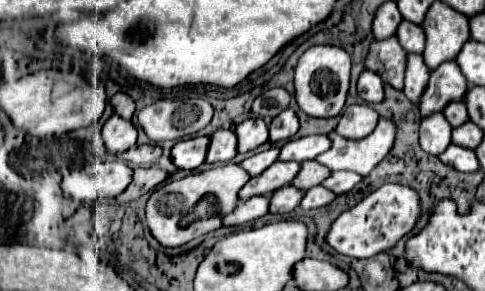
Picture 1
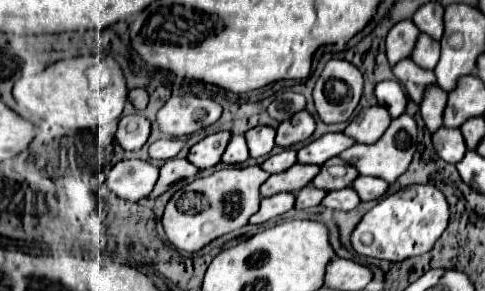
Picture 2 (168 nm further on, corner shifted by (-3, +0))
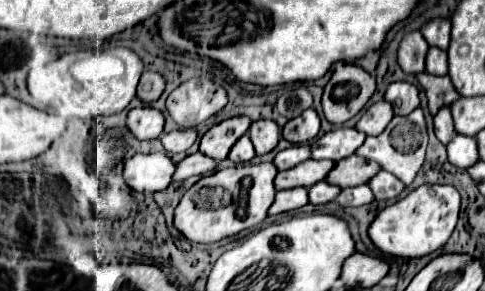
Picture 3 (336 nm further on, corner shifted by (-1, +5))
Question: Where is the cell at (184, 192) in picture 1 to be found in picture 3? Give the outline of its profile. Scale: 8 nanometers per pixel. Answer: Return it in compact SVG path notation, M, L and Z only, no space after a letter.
M263 162L263 164L223 168L209 176L199 178L179 200L173 214L173 226L189 242L197 244L219 242L225 236L257 226L267 216L267 210L275 198L275 188L273 188L275 174L277 168L273 166L273 162Z

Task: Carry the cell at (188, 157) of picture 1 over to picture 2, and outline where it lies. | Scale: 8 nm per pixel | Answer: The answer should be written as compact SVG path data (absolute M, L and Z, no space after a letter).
M219 131L213 135L207 135L205 139L201 139L199 143L195 143L189 151L189 161L193 165L197 165L199 169L209 169L215 167L221 161L221 155L225 153L225 147L231 139L229 131Z

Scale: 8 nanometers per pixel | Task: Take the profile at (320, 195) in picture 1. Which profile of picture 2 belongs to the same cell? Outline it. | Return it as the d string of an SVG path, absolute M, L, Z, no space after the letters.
M351 187L347 189L339 189L339 191L329 191L327 197L323 199L323 207L327 209L339 209L339 211L351 211L361 203L357 191L353 191Z

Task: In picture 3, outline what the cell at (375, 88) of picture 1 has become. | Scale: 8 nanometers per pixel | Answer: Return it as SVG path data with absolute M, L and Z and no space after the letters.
M391 82L385 90L383 96L387 102L393 104L393 112L395 114L411 114L411 110L415 110L419 106L419 90L417 86L409 84L409 82Z

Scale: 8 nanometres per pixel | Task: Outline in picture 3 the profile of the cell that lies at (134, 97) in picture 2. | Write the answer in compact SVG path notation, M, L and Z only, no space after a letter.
M143 72L139 86L137 86L137 98L141 102L155 102L165 90L165 80L157 72Z

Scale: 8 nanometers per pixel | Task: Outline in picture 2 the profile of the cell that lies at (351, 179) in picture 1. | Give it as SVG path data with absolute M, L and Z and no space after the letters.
M361 175L353 181L353 189L361 195L363 201L371 201L371 199L383 197L389 189L389 183L383 179L377 179L377 177L363 177Z

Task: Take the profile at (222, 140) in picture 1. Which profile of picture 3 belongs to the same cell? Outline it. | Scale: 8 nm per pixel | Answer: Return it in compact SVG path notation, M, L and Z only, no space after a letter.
M243 134L237 142L235 142L235 146L231 148L231 152L229 152L229 160L233 160L233 162L247 162L247 160L251 160L255 156L255 150L253 150L253 144L251 144L251 140L249 140L249 136L247 134Z

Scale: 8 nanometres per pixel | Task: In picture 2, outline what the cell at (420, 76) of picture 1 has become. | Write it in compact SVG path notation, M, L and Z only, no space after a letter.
M429 87L429 89L425 91L425 99L423 99L423 103L421 103L421 115L423 115L425 127L427 127L431 133L437 131L439 127L443 127L441 115L443 115L445 103L447 103L447 93L441 91L439 87Z

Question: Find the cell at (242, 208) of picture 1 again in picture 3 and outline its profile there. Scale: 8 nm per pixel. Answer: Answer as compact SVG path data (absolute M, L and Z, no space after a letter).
M291 188L291 190L279 190L275 194L275 202L269 208L269 214L281 214L295 208L301 208L307 204L307 188Z

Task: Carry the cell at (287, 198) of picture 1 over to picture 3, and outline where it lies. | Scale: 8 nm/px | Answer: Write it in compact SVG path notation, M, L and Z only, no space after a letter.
M317 182L315 186L309 188L309 202L311 204L325 204L335 200L335 196L339 194L339 186L331 186L327 182Z

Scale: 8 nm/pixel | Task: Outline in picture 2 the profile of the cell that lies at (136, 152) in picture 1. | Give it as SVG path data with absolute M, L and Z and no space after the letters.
M159 139L149 147L149 157L151 159L173 159L179 155L179 151L183 149L185 141L183 139Z

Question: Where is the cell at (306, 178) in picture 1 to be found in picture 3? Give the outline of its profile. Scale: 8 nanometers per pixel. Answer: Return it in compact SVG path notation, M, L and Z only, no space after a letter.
M353 154L353 156L339 160L325 180L339 188L347 188L347 186L365 184L367 178L371 178L371 174L377 174L377 172L379 172L377 162L371 162L371 160L365 160Z

